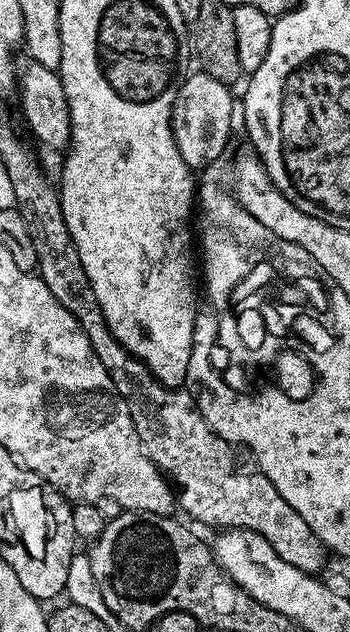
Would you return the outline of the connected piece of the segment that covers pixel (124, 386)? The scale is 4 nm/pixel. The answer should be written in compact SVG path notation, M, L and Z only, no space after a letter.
M48 275L44 277L44 282L50 288L50 293L78 319L83 333L90 339L94 355L98 355L102 367L106 367L106 375L110 375L114 387L118 387L118 391L127 403L135 433L138 435L139 441L143 443L147 457L177 487L176 497L179 508L181 505L190 518L210 527L216 525L218 529L244 529L260 534L272 545L272 549L280 559L294 565L302 572L319 574L327 564L328 550L310 531L309 524L282 499L277 488L270 483L267 476L258 471L253 471L248 475L234 469L233 452L235 450L233 446L209 427L200 413L195 396L189 390L182 387L178 389L166 388L140 360L120 346L118 341L114 339L105 316L102 315L102 309L98 307L94 289L90 286L89 280L82 275L76 275L76 277L51 277Z

